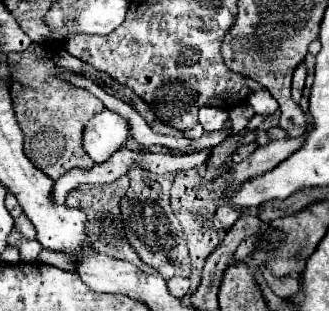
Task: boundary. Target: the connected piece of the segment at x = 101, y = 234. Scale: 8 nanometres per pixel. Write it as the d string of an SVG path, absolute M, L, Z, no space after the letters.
M120 177L120 179L116 179L114 183L108 183L108 185L80 185L80 187L72 189L72 191L68 193L66 205L68 205L68 207L78 207L78 209L82 209L82 211L88 215L86 231L88 231L90 241L94 243L94 247L96 247L100 253L106 253L106 255L116 257L116 259L130 261L130 263L138 265L142 271L150 271L150 267L148 267L146 263L142 263L140 257L136 255L136 251L130 247L130 243L126 241L126 235L124 235L124 231L122 231L118 203L120 203L122 195L126 193L126 189L128 189L128 177Z

